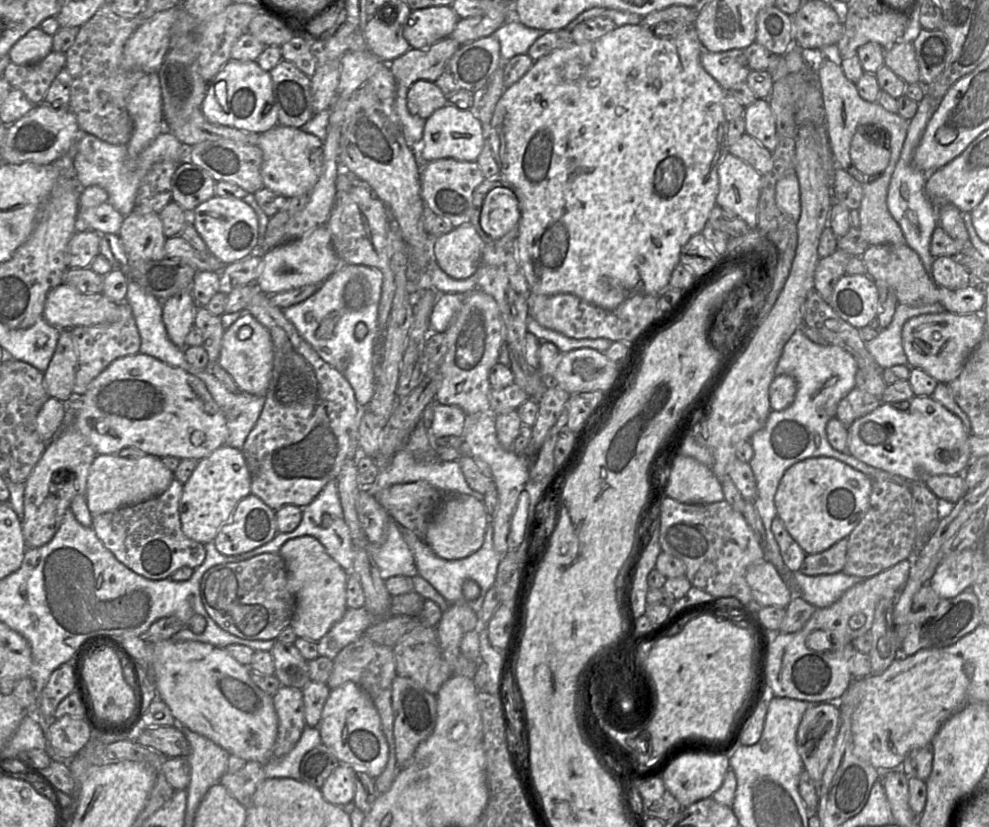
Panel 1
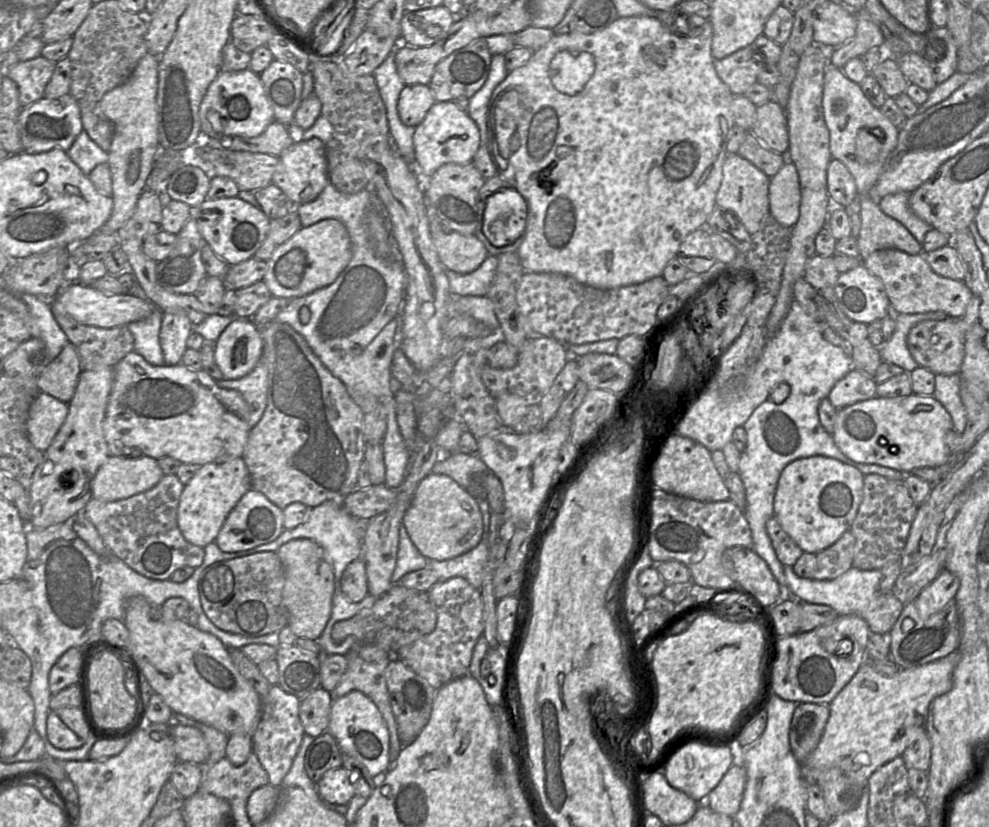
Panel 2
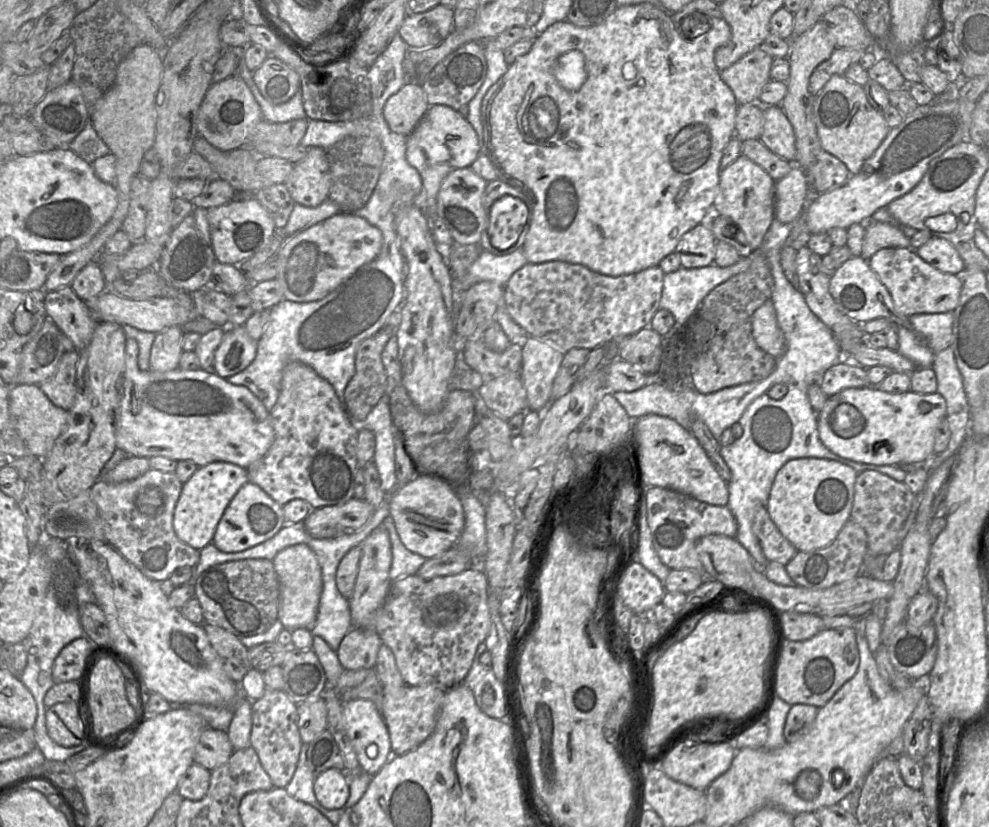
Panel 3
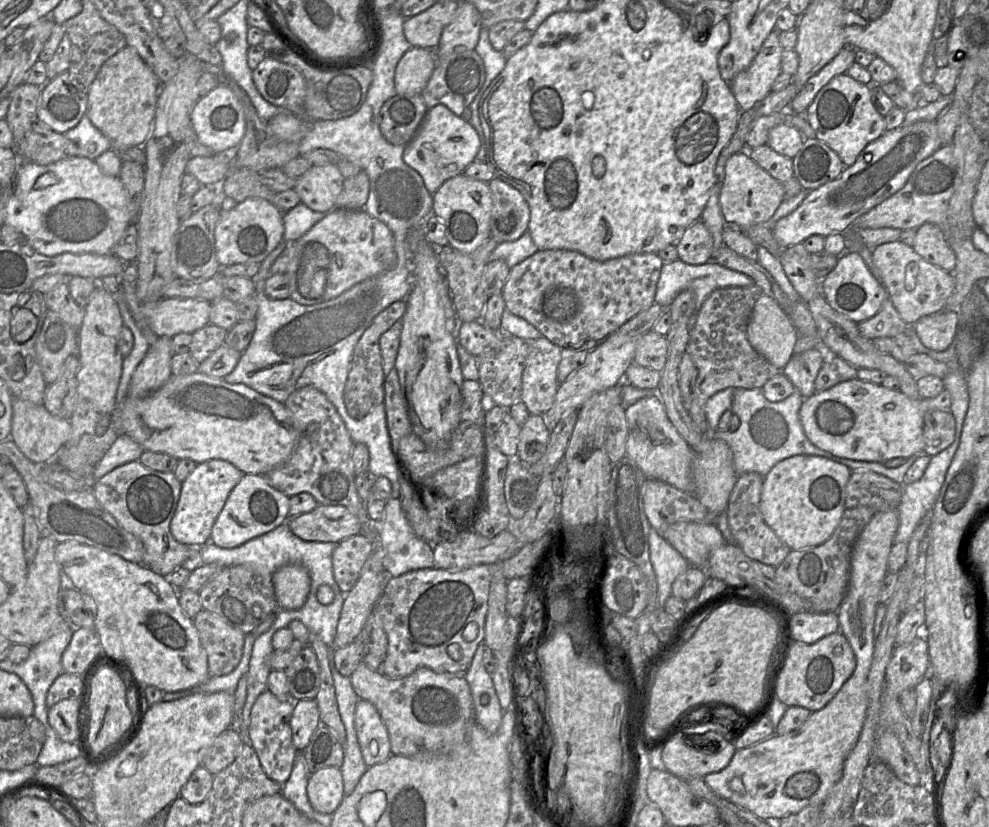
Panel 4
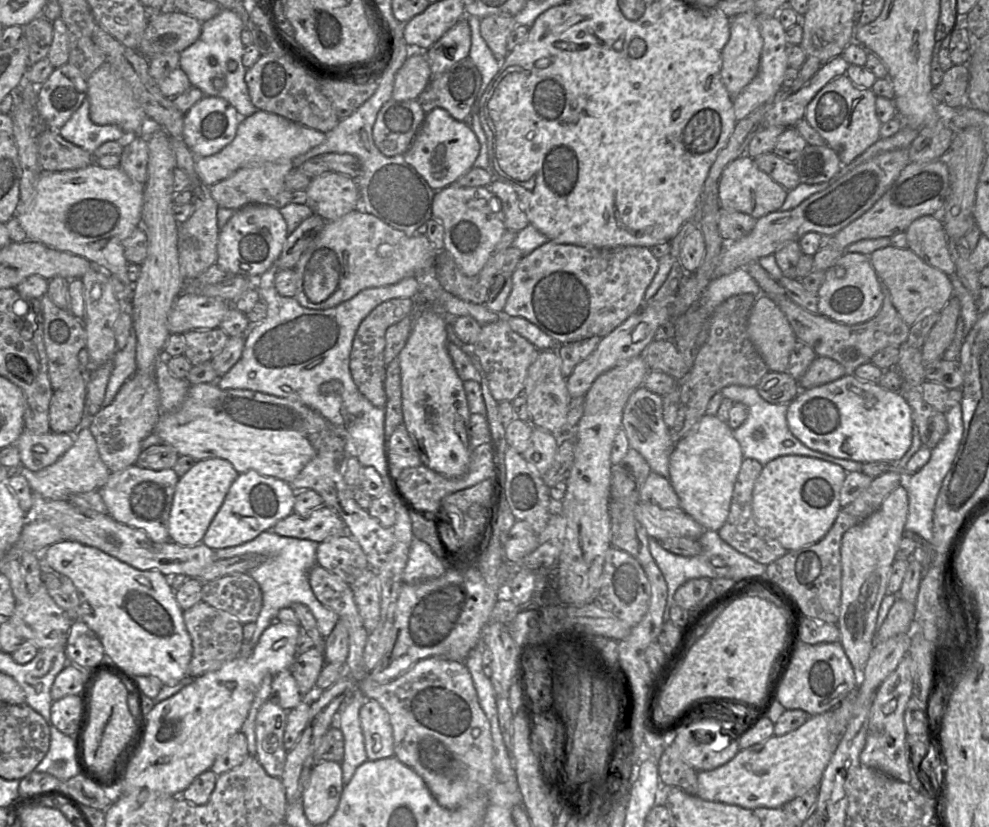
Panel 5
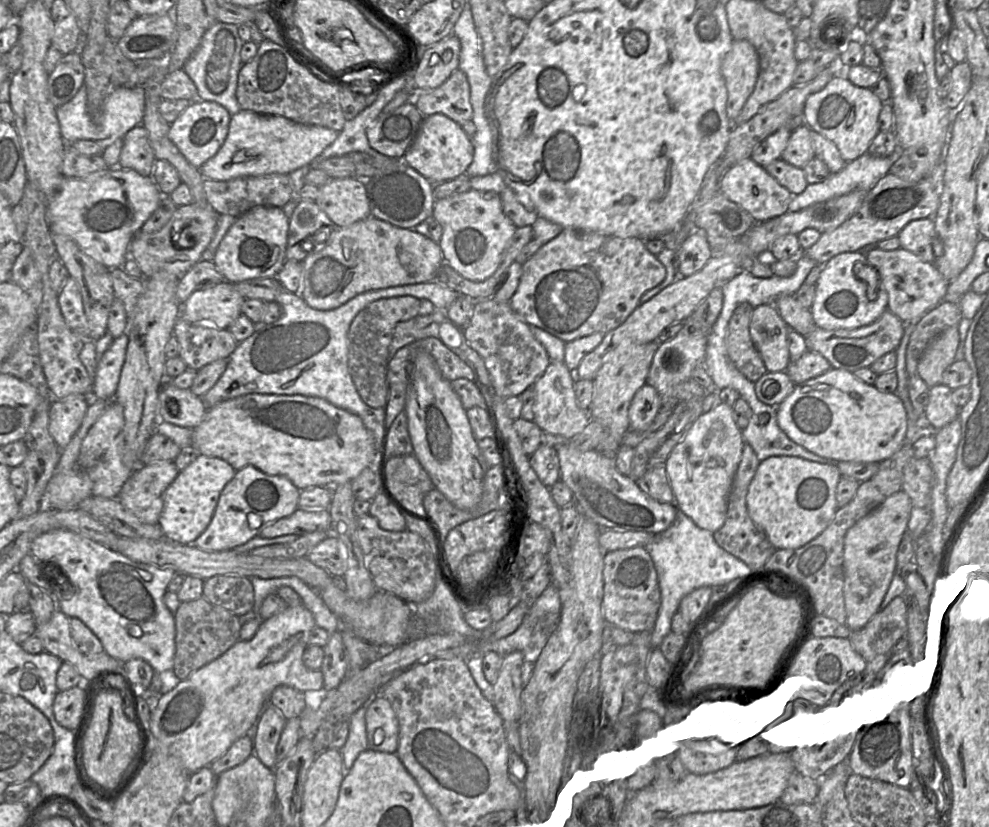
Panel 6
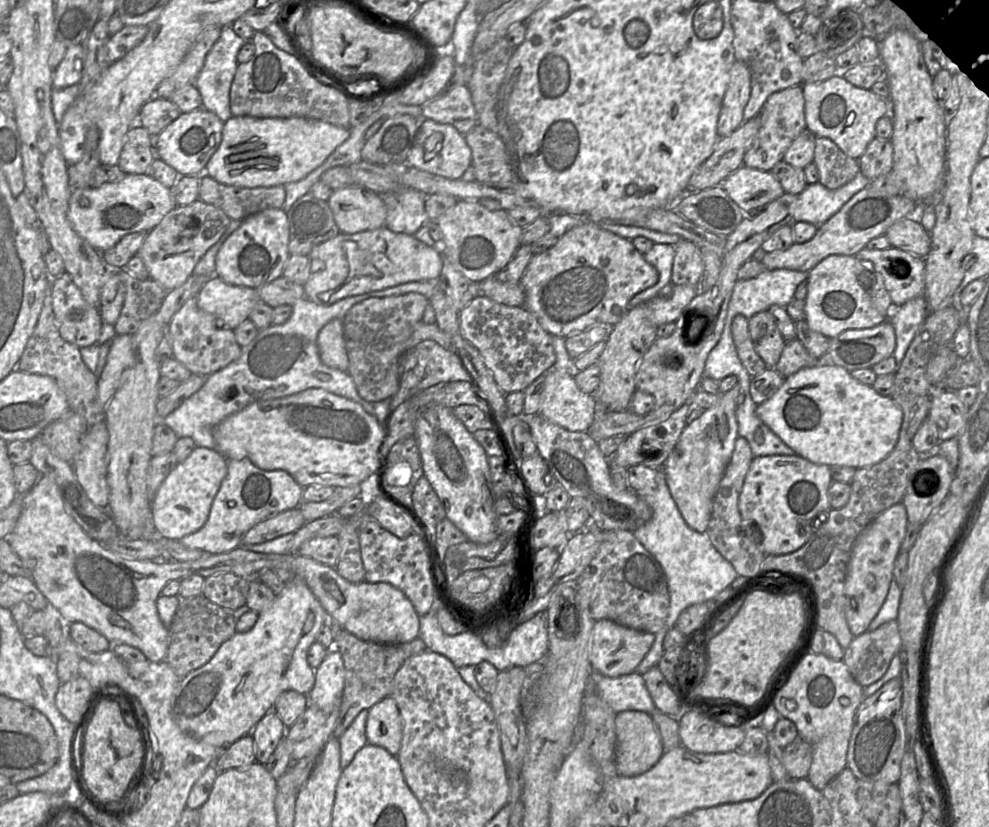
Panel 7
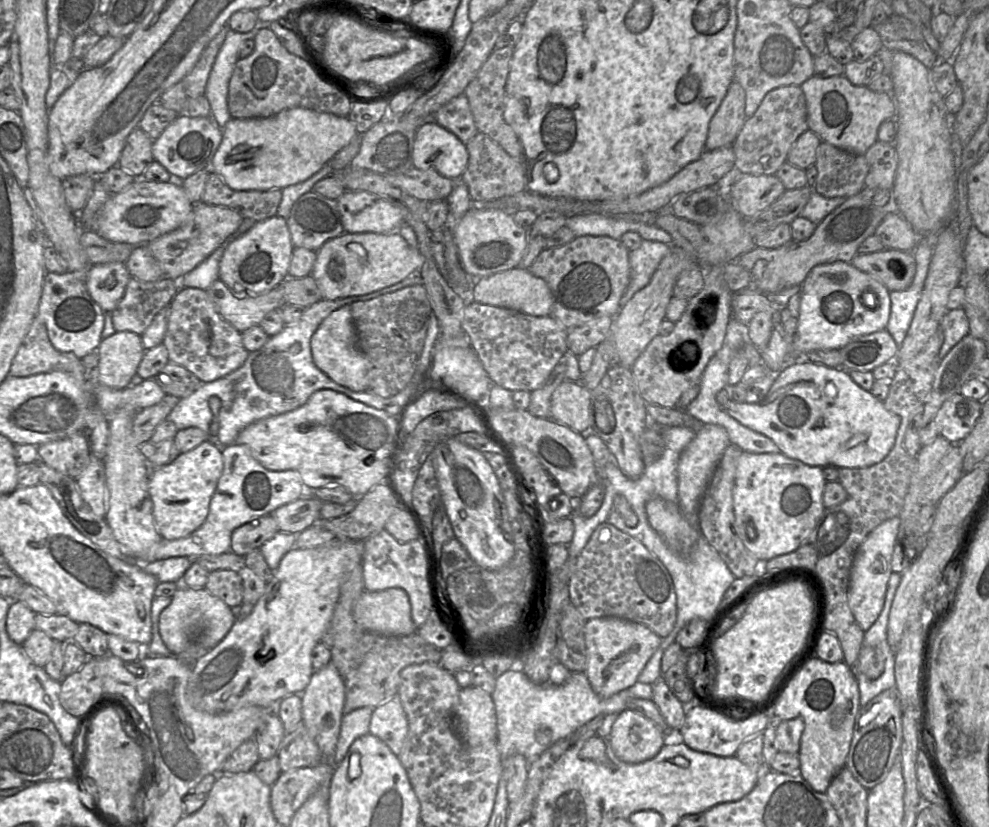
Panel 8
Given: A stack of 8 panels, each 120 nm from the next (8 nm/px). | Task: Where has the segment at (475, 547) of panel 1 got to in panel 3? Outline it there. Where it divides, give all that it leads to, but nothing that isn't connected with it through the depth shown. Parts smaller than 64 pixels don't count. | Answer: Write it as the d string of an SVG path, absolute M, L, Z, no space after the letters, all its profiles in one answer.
M425 471L389 496L392 517L402 543L426 559L436 557L456 545L465 524L460 496L463 491L453 478L436 471Z

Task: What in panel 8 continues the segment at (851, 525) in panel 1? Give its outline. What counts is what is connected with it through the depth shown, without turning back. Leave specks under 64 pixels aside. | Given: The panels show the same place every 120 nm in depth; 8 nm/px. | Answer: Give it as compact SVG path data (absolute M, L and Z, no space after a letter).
M741 452L732 499L735 531L746 549L759 561L768 561L799 548L825 509L822 495L826 483L821 467L808 466L782 453Z

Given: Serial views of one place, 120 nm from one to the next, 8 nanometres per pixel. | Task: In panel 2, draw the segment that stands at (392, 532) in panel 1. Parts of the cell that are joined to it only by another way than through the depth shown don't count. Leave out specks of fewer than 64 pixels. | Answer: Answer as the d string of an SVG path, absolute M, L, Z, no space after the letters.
M402 525L399 526L399 542L396 558L396 565L391 576L391 584L398 583L400 579L407 573L425 568L427 558L420 554L407 531Z

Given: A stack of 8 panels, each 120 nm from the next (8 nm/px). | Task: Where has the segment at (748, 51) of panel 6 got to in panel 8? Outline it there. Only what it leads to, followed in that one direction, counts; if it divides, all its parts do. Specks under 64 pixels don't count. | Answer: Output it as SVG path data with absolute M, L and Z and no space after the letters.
M732 81L709 123L705 151L732 145L746 119L745 91L738 82Z

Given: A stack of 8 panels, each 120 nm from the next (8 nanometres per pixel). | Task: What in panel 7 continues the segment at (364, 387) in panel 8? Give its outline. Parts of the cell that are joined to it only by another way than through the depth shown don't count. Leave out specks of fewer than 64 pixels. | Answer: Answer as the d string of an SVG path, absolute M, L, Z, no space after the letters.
M333 319L319 331L317 348L320 359L326 366L348 372L343 319Z

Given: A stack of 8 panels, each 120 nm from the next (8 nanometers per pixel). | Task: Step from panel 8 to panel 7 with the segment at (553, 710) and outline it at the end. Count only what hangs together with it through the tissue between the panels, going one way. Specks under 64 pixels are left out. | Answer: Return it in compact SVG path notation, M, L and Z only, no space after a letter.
M592 671L599 697L616 713L624 711L642 711L651 715L656 709L648 692L645 680L636 671L611 678Z

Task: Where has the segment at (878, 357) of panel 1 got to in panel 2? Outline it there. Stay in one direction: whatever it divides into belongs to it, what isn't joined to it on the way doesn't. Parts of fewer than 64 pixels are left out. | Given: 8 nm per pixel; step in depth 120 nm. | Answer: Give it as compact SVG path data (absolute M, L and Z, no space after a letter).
M934 311L916 314L899 314L891 338L885 340L879 347L876 347L883 361L899 366L909 374L919 367L907 346L907 336L913 325L912 321L915 321L915 319L910 319L910 317L929 313L943 314L944 312Z

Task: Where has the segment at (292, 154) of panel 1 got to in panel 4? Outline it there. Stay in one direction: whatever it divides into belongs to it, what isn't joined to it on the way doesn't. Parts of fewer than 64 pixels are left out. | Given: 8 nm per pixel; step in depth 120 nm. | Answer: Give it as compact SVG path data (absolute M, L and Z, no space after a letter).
M335 164L311 166L296 179L293 189L308 208L328 213L336 208L343 189L343 177Z

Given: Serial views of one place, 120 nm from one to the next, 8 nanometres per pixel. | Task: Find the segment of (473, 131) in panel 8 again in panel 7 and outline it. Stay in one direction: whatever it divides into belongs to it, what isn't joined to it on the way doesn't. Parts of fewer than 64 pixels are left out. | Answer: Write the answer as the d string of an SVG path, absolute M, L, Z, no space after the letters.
M451 83L441 95L424 103L422 119L451 124L462 135L467 134L478 124L467 85Z

